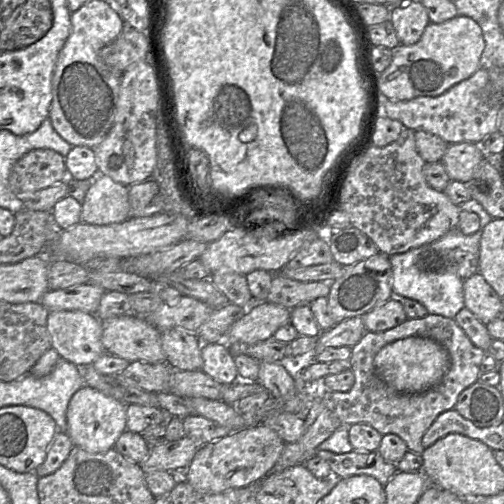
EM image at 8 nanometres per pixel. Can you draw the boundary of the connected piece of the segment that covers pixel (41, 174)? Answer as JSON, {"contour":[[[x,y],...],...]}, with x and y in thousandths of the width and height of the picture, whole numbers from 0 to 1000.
{"contour":[[[67,296],[48,306],[24,331],[18,371],[36,395],[129,359],[129,312],[101,296]]]}

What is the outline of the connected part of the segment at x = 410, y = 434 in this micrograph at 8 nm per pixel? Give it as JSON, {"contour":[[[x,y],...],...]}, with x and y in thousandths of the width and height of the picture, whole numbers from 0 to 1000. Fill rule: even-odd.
{"contour":[[[851,621],[837,631],[810,631],[796,643],[758,659],[726,657],[714,677],[698,688],[694,730],[702,738],[704,760],[692,776],[643,774],[635,758],[617,764],[625,766],[625,790],[637,790],[647,806],[677,833],[679,841],[724,839],[742,847],[758,863],[786,861],[804,875],[813,895],[837,901],[843,893],[837,881],[843,857],[875,819],[903,810],[909,788],[919,774],[950,754],[952,722],[962,700],[962,694],[937,681],[903,633]],[[813,667],[833,667],[863,675],[887,694],[895,714],[893,730],[875,758],[863,768],[833,780],[798,780],[782,774],[746,742],[742,730],[742,710],[762,687]]]}

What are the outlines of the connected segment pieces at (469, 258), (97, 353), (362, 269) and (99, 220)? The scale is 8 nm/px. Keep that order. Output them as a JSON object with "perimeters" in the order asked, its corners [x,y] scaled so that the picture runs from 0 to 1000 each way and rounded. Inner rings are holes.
{"perimeters":[[[[913,492],[847,496],[827,504],[825,530],[847,540],[905,544],[923,556],[948,540],[948,502],[937,502]]],[[[99,617],[93,653],[101,690],[149,724],[185,724],[208,698],[200,635],[163,617]]],[[[756,500],[687,530],[681,546],[657,560],[651,585],[651,601],[665,641],[696,629],[718,627],[782,587],[776,571],[776,548],[778,532],[770,508]]],[[[192,347],[161,403],[161,440],[216,446],[258,433],[254,373],[210,347]]]]}

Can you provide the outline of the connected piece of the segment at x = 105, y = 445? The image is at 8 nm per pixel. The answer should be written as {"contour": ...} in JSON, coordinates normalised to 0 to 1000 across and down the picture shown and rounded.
{"contour":[[[175,764],[161,768],[141,790],[133,812],[131,859],[139,867],[147,885],[155,885],[179,899],[206,899],[228,885],[238,863],[252,853],[252,802],[218,788],[200,776]]]}

